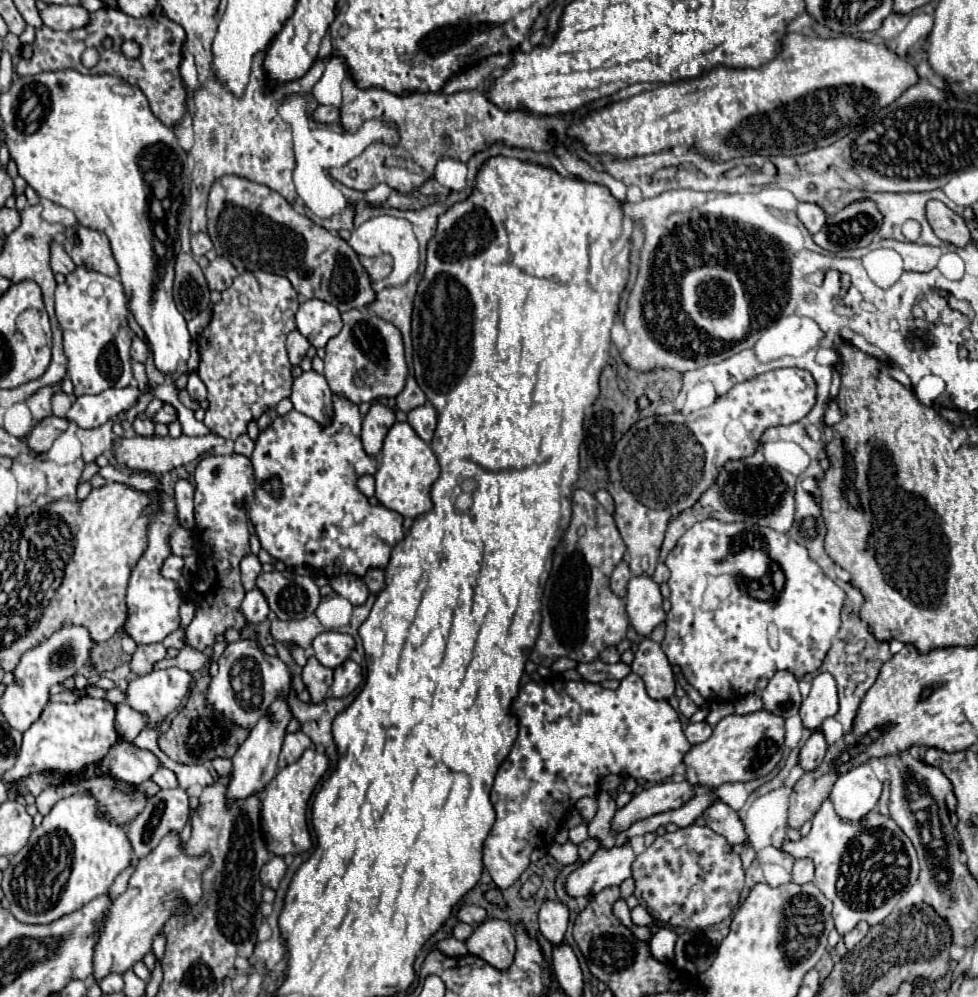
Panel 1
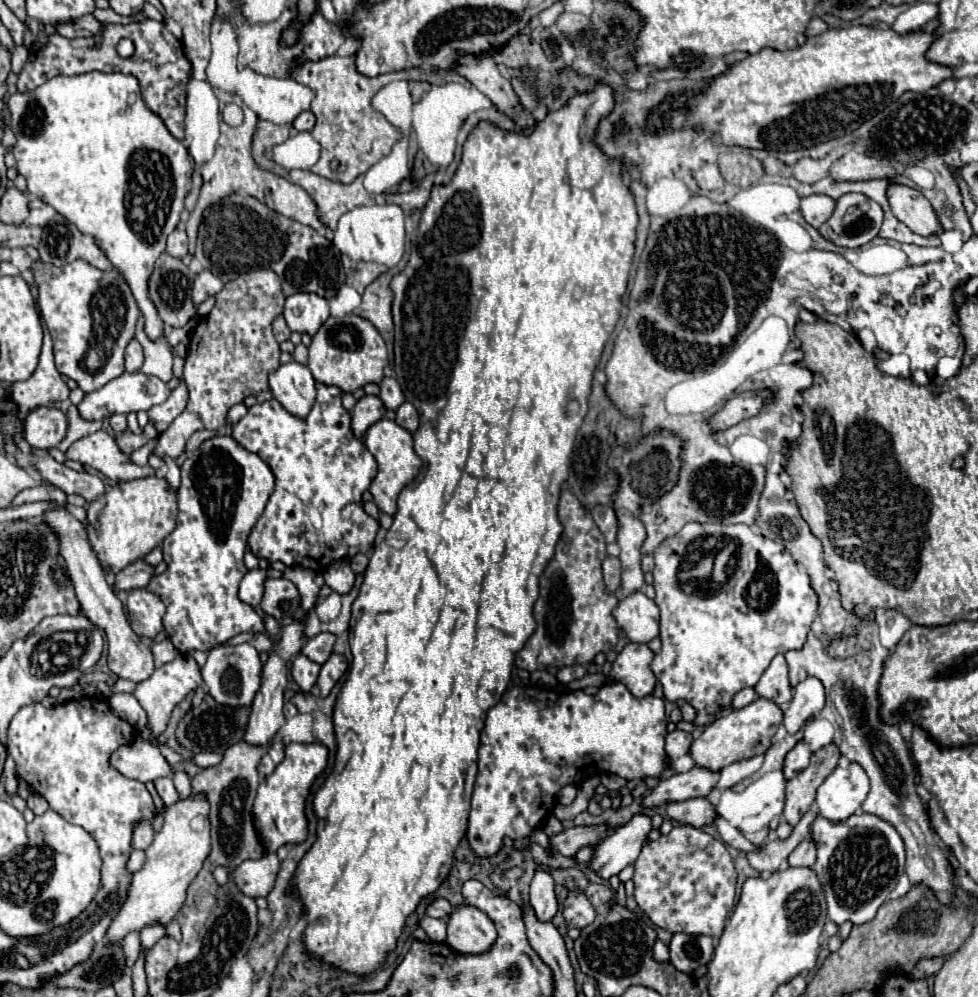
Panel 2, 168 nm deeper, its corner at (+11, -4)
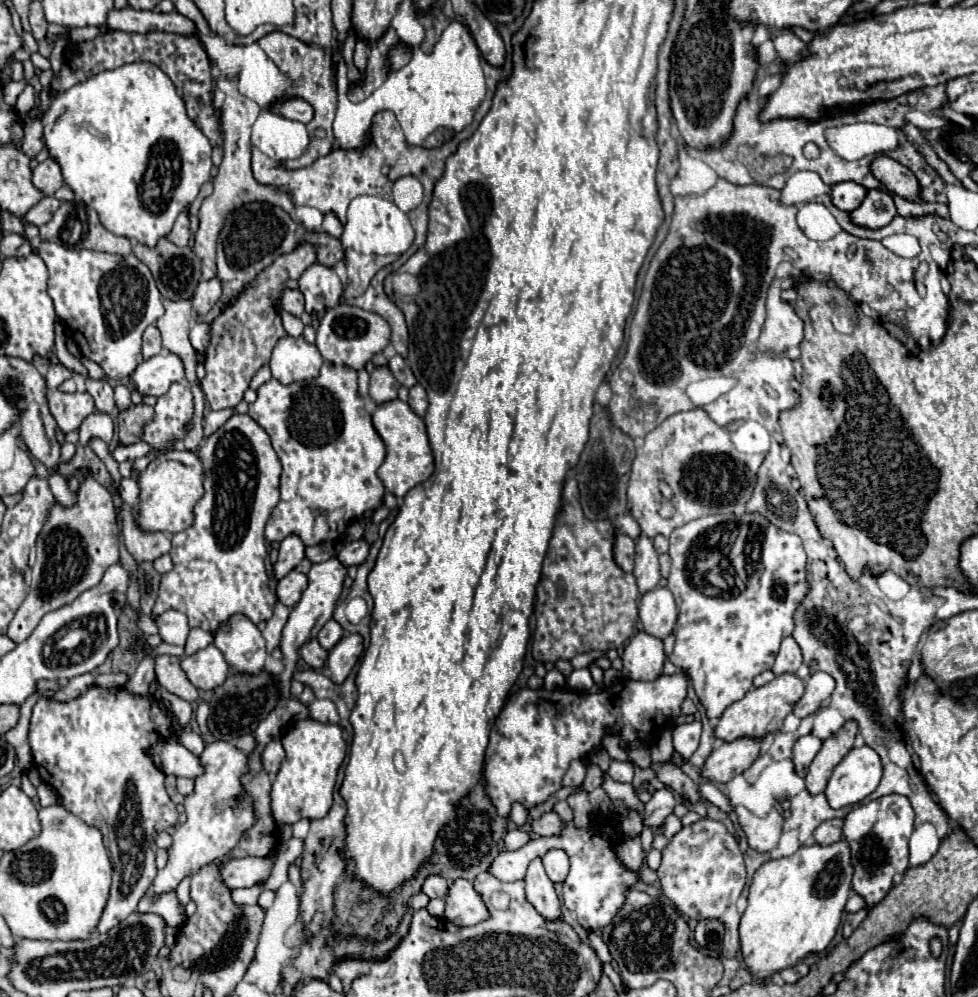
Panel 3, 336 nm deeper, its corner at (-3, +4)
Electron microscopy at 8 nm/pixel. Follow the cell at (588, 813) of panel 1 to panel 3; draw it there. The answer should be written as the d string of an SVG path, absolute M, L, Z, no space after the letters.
M572 760L568 772L564 774L562 784L564 784L564 786L574 786L574 788L576 788L576 786L580 786L580 784L584 782L584 776L586 776L586 768L582 766L582 762L580 762L580 760Z

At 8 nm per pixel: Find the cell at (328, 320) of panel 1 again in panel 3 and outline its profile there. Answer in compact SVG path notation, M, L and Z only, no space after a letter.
M312 264L298 280L300 292L306 298L306 312L330 308L332 302L340 300L344 290L334 268L324 268L324 264Z

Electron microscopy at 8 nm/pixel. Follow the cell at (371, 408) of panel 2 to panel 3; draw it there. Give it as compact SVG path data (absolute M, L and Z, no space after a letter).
M376 366L370 374L370 396L376 404L394 400L398 396L398 382L388 366Z

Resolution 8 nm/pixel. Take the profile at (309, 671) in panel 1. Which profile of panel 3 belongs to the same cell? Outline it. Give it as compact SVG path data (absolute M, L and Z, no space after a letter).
M316 638L308 640L306 644L300 646L300 656L304 658L304 662L310 666L310 668L320 668L324 664L324 660L328 658L328 652L318 644Z

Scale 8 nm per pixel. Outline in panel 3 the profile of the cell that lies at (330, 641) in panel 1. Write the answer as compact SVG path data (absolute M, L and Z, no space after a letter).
M328 620L324 626L322 626L322 630L318 632L318 642L320 642L320 646L324 648L324 650L330 650L330 648L334 648L334 644L340 640L344 636L344 630L342 630L342 626L336 622L336 620Z

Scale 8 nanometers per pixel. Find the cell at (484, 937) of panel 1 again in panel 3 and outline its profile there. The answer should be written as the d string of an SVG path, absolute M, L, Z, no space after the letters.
M454 880L448 886L448 896L444 898L446 912L444 918L456 926L474 926L488 918L488 910L468 880Z

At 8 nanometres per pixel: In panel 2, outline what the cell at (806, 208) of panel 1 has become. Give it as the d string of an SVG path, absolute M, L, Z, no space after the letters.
M814 194L814 196L806 196L800 200L800 212L802 212L802 218L814 226L814 228L820 228L834 212L834 200L824 196L824 194Z

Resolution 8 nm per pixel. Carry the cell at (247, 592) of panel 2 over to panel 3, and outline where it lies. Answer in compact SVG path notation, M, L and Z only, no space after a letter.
M290 534L280 542L280 554L278 554L278 562L274 564L274 576L282 578L286 576L290 570L294 570L302 558L304 558L304 542L300 540L300 536Z

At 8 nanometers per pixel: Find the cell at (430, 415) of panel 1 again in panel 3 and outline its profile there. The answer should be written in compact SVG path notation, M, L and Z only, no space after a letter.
M414 384L410 388L410 398L408 398L408 404L410 408L418 414L418 416L424 416L426 414L426 408L428 408L428 398L426 398L426 390L420 386L420 384Z

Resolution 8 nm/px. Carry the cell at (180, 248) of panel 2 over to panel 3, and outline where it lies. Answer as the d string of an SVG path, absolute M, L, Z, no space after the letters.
M180 214L176 218L176 224L172 226L172 232L166 236L176 246L188 246L190 242L190 220L186 214Z

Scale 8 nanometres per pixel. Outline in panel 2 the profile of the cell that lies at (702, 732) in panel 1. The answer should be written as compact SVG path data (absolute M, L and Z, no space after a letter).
M674 730L666 736L666 754L670 756L670 760L676 760L684 754L688 754L690 744L692 744L692 734L682 732L682 730Z

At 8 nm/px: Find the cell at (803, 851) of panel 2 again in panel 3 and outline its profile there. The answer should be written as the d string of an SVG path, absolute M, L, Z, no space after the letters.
M832 818L832 820L826 820L824 824L820 824L814 832L816 844L828 846L832 842L838 842L842 838L842 826L844 826L842 818Z

